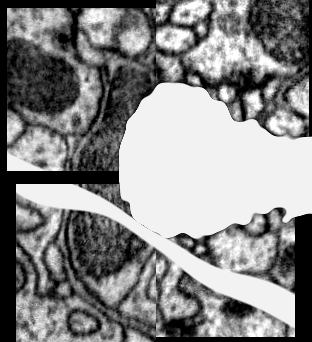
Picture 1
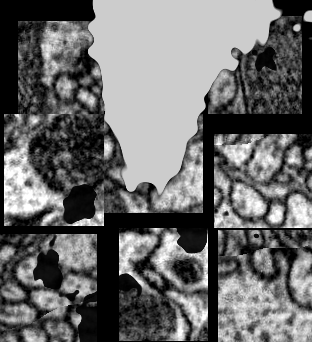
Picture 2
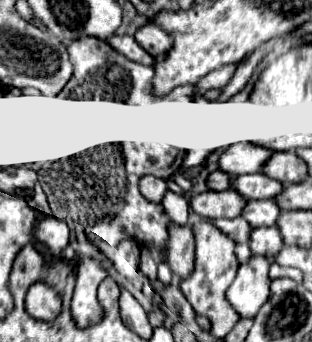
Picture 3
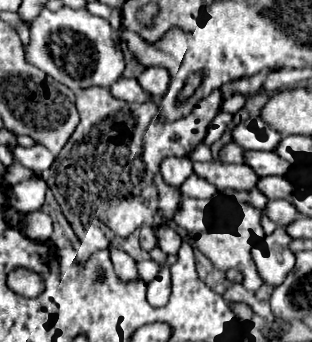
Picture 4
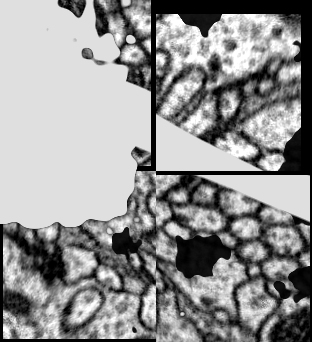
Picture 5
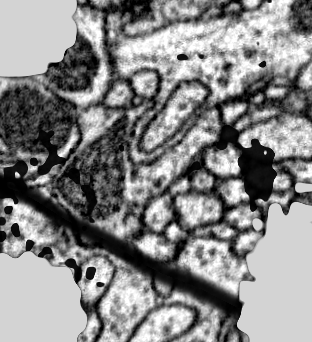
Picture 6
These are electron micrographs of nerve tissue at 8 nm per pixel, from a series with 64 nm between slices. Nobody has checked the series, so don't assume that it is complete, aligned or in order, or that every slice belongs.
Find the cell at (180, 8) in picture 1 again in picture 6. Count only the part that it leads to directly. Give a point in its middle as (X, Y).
(146, 84)

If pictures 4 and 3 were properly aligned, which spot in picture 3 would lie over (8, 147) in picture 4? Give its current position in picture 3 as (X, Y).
(4, 92)

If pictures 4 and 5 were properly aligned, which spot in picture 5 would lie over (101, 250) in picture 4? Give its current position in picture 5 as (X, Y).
(89, 276)

